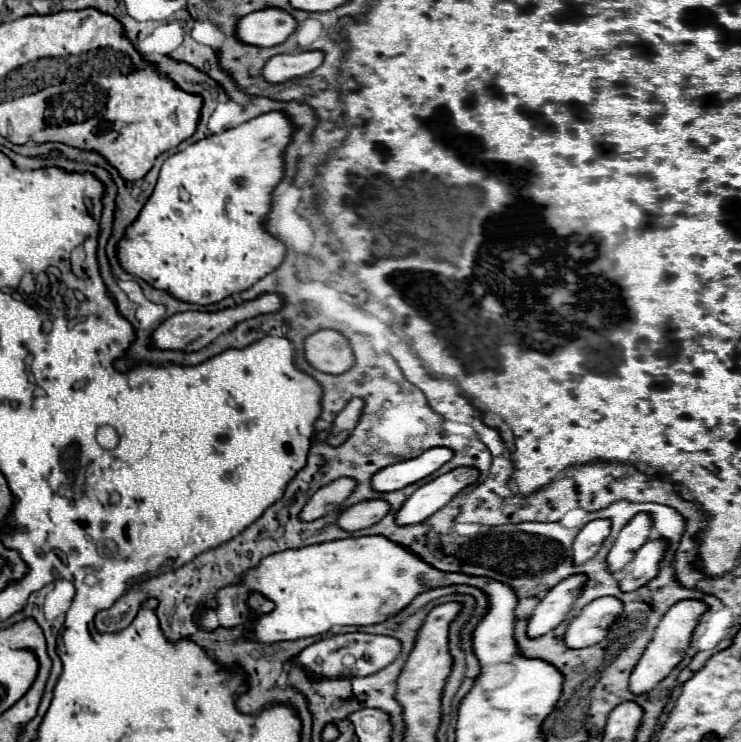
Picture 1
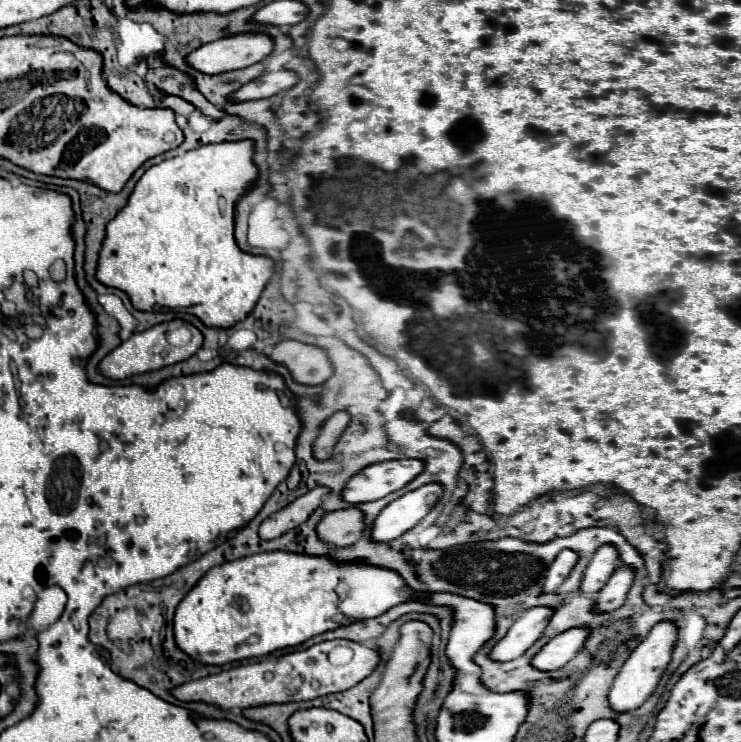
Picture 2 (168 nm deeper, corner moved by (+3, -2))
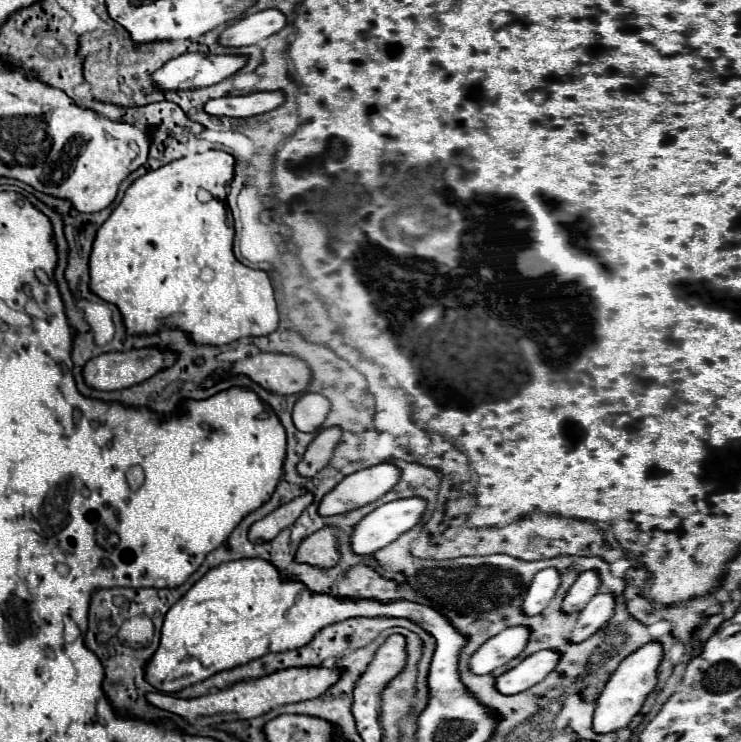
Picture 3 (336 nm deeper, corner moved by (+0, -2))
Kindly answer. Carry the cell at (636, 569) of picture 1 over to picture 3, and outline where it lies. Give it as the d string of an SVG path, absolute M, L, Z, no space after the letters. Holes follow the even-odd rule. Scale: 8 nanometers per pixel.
M597 593L585 605L585 609L579 613L579 621L571 633L571 639L575 639L575 641L587 639L595 631L599 631L603 627L603 623L607 623L607 619L613 617L613 613L615 613L613 593Z

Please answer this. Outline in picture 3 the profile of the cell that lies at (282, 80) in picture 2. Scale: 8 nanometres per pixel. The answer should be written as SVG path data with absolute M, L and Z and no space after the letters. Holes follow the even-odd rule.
M253 91L249 95L225 95L207 101L205 111L209 115L227 117L253 117L277 109L285 103L285 91Z

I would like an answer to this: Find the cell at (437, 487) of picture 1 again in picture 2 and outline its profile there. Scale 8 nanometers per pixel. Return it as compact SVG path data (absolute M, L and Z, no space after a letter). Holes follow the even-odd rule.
M428 483L420 489L414 489L398 497L390 505L386 505L374 519L370 529L370 539L378 543L388 543L398 539L430 513L440 495L442 487L436 483Z

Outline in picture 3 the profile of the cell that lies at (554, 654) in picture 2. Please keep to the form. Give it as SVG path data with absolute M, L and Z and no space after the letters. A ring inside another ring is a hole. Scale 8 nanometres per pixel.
M553 649L537 651L537 653L529 655L527 659L523 659L517 667L507 671L505 675L501 675L497 679L497 687L505 695L525 691L525 689L533 687L535 683L543 681L557 667L559 661L561 661L559 651L553 651Z

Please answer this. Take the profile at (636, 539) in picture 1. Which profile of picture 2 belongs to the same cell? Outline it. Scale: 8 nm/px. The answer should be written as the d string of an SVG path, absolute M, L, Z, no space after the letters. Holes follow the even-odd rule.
M602 545L584 571L584 577L580 583L580 593L584 593L584 595L598 593L600 587L604 587L604 583L610 579L612 571L616 571L616 567L618 567L616 549L612 545Z

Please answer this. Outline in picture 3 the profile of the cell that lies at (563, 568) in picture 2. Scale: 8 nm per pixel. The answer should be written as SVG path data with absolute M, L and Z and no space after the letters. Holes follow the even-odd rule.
M549 567L549 569L543 569L535 575L535 579L531 581L529 585L529 591L525 595L525 601L523 601L523 611L527 615L537 615L541 613L549 601L553 599L553 595L557 593L561 585L561 575L557 569Z

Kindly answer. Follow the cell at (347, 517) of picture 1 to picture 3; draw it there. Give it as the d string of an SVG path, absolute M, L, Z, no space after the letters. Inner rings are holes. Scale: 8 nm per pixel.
M323 527L309 535L297 551L297 561L317 565L317 567L333 567L341 557L337 527Z

